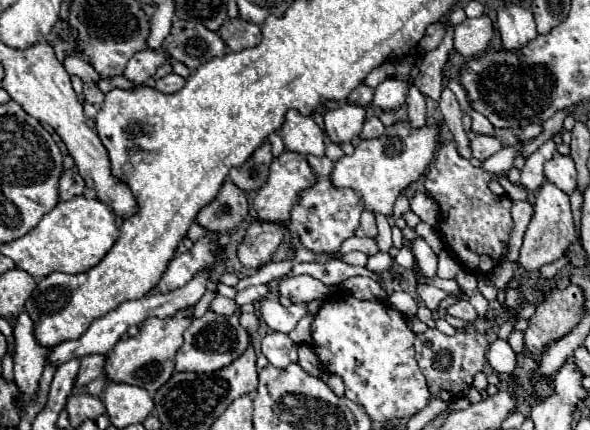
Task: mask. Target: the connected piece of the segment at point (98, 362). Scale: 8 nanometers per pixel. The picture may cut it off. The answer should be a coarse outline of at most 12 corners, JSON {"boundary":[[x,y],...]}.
{"boundary":[[105,356],[81,358],[77,384],[87,384],[105,372]]}

